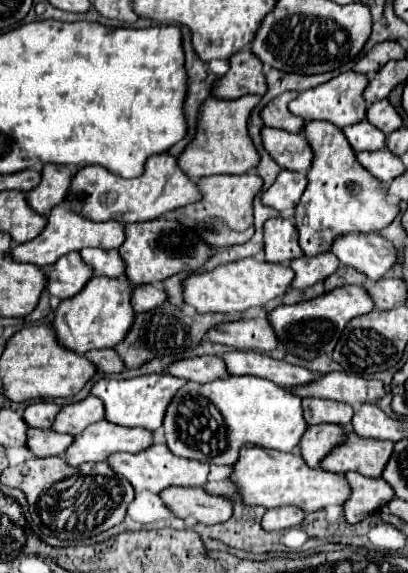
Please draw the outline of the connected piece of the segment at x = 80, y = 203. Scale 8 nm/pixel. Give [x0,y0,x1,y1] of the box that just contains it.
[64,154,200,222]

